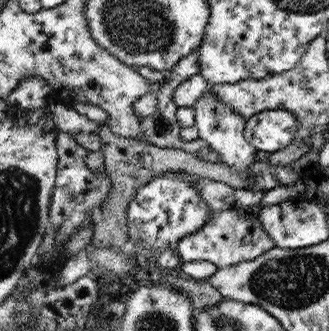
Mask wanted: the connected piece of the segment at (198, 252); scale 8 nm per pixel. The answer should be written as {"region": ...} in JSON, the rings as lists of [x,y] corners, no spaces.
{"region":[[[233,205],[226,211],[211,210],[210,217],[204,221],[204,225],[198,231],[178,239],[173,248],[184,262],[200,260],[210,263],[216,268],[223,268],[256,259],[273,247],[275,247],[274,241],[262,229],[258,217],[242,217],[240,207],[236,208]]]}

